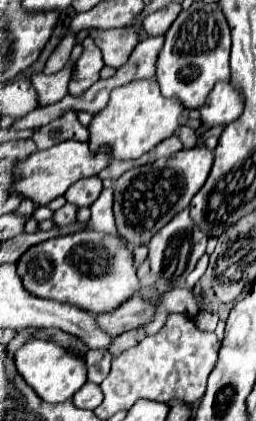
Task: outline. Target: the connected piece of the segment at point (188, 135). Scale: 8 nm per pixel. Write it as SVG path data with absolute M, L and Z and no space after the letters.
M181 126L179 128L179 138L181 138L185 148L193 148L197 144L197 140L199 140L199 134L193 128L189 128L189 126Z

